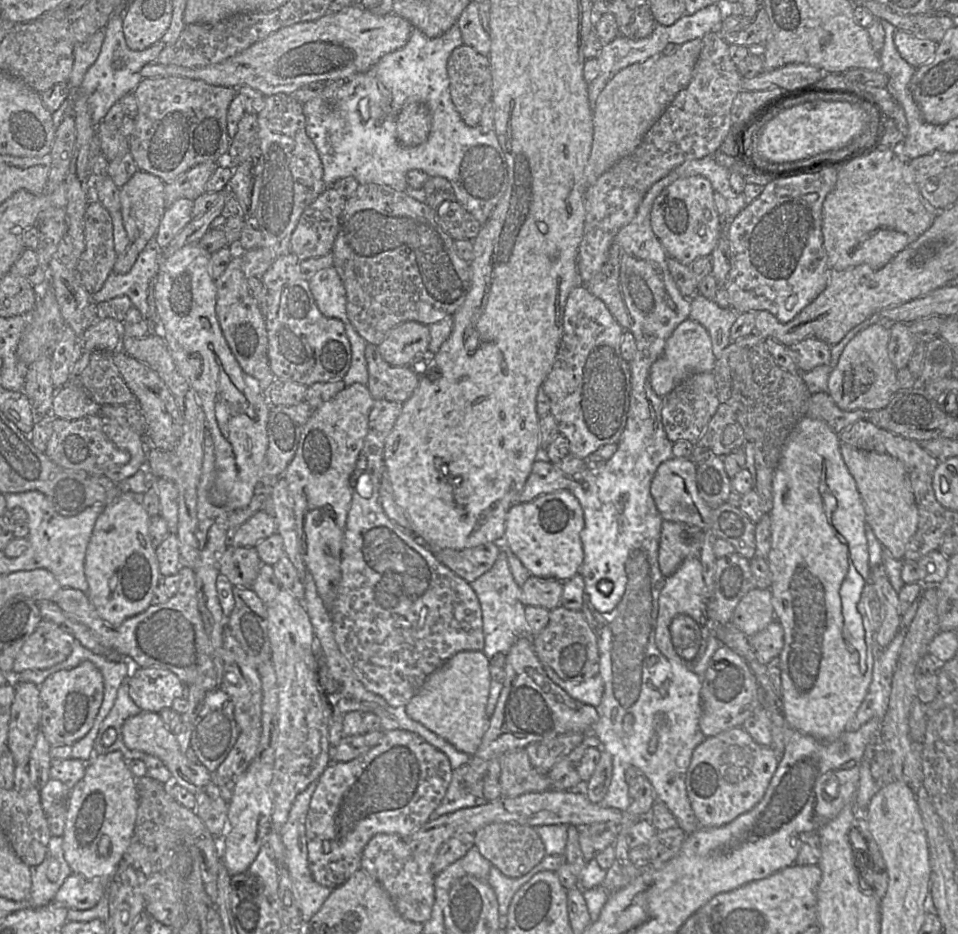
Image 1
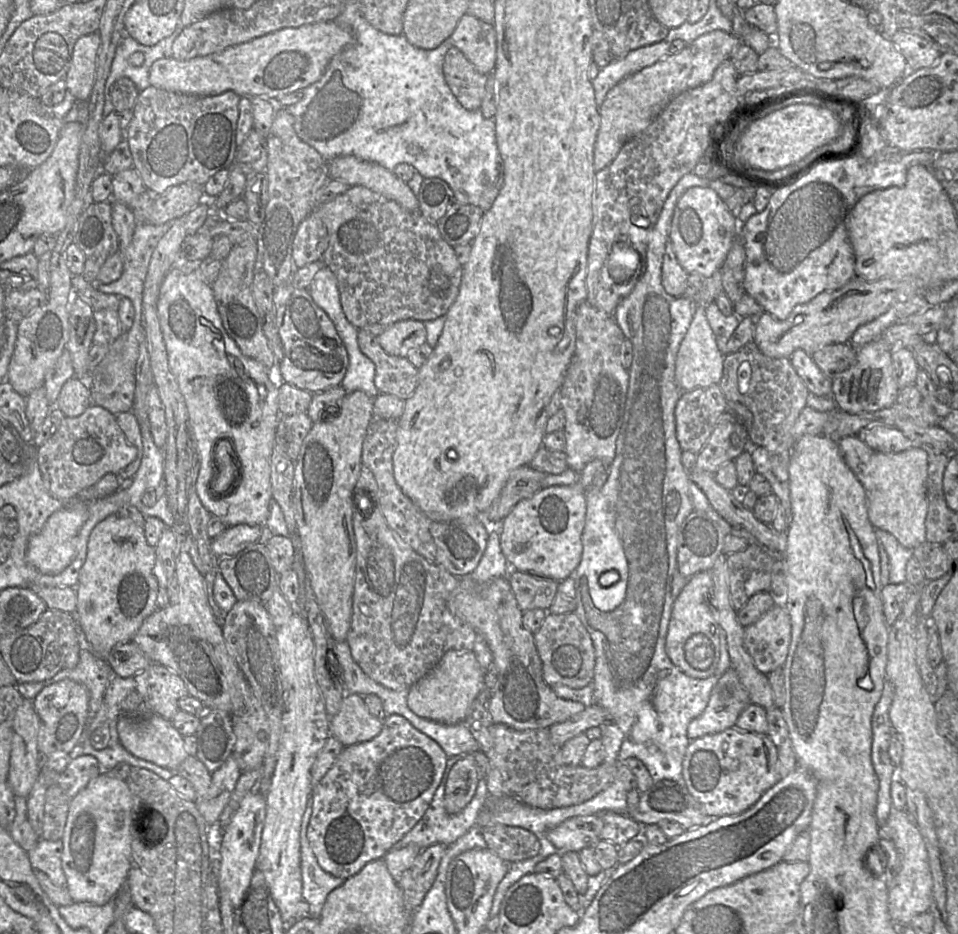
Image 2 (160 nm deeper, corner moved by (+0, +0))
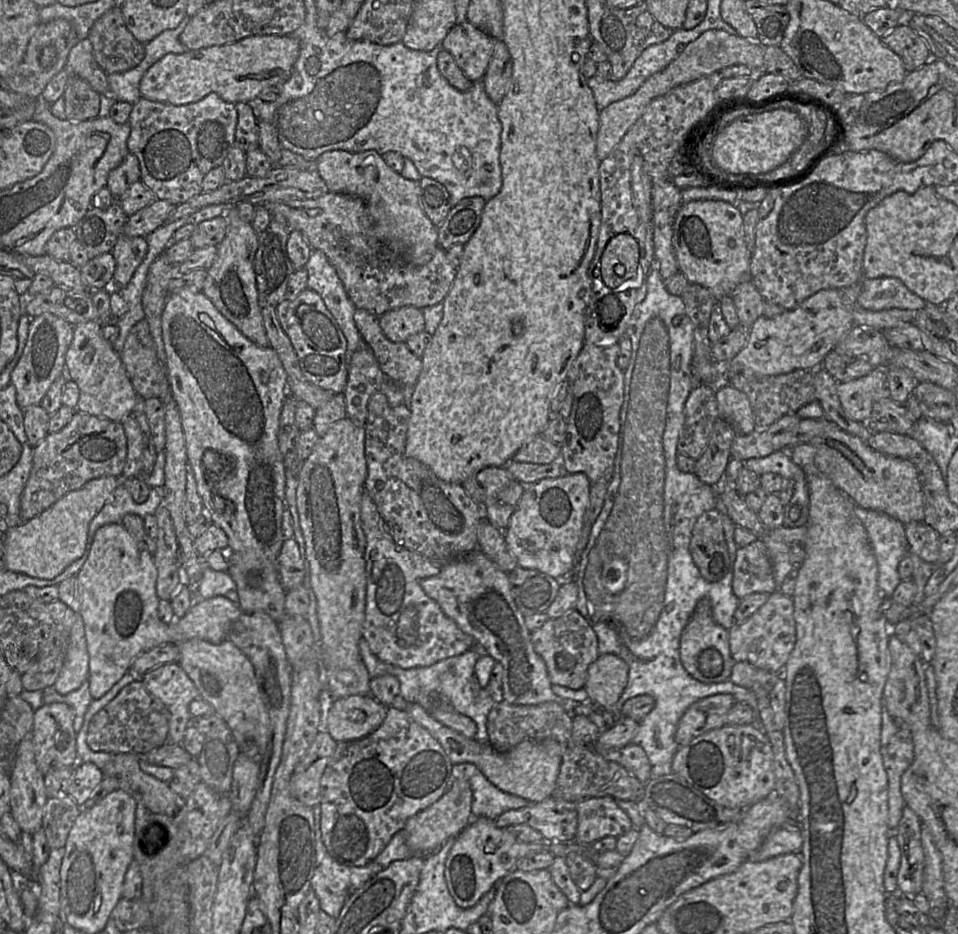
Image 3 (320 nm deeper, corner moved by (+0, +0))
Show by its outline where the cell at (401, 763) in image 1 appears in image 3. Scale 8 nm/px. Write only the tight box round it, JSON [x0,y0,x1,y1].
[321,706,452,866]

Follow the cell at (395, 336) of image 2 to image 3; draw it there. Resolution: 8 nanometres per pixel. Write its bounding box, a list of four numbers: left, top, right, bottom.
[378,306,424,342]

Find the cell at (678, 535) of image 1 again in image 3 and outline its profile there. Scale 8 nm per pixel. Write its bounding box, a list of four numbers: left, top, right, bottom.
[689,508,730,582]

